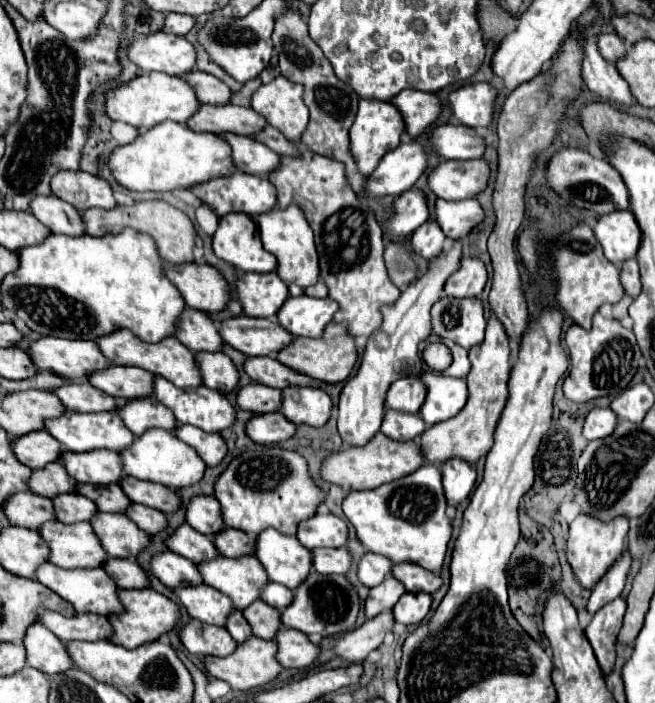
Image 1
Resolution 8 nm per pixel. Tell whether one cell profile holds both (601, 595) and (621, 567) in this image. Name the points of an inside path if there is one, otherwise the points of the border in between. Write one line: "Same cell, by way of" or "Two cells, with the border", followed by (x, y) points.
Same cell, by way of (607, 594)

